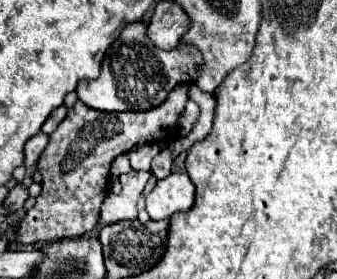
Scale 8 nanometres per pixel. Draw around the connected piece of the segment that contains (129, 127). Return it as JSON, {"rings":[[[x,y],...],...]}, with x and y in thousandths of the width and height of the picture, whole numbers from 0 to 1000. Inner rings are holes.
{"rings":[[[531,297],[472,384],[454,384],[442,398],[318,405],[318,398],[270,391],[252,369],[228,362],[205,391],[187,441],[163,462],[163,477],[151,477],[145,520],[134,527],[134,541],[122,548],[122,563],[110,577],[110,613],[128,634],[128,656],[122,656],[128,685],[110,706],[104,742],[92,742],[74,771],[74,785],[62,785],[56,821],[50,821],[50,871],[92,878],[92,871],[163,864],[181,849],[240,849],[240,842],[264,835],[294,792],[294,742],[318,699],[318,627],[323,627],[335,570],[418,513],[501,513],[501,505],[525,498],[531,491],[531,419],[561,362],[567,312],[573,312],[567,297]]]}

